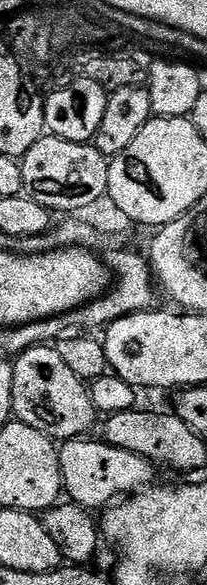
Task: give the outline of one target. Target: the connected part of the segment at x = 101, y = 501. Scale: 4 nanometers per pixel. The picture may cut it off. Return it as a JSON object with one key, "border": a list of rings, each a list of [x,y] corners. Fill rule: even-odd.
{"border":[[[74,439],[59,449],[61,484],[68,500],[88,511],[101,511],[126,495],[132,495],[154,484],[154,466],[131,451],[106,445],[100,439]]]}

